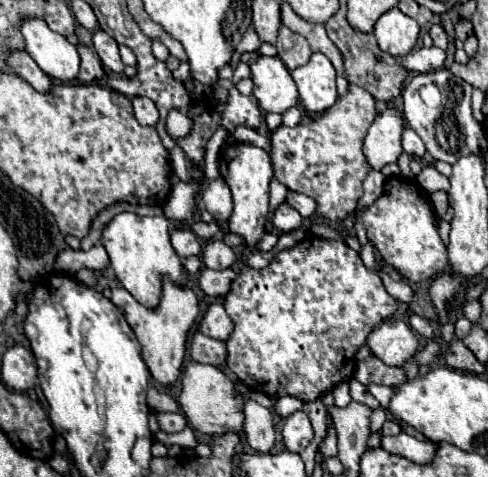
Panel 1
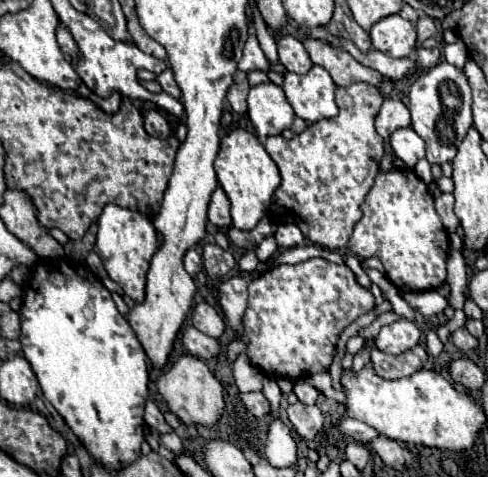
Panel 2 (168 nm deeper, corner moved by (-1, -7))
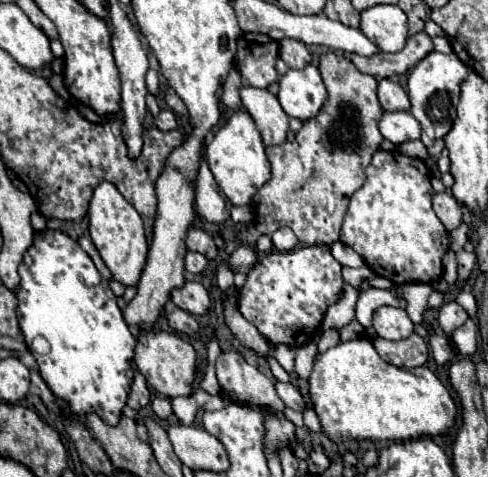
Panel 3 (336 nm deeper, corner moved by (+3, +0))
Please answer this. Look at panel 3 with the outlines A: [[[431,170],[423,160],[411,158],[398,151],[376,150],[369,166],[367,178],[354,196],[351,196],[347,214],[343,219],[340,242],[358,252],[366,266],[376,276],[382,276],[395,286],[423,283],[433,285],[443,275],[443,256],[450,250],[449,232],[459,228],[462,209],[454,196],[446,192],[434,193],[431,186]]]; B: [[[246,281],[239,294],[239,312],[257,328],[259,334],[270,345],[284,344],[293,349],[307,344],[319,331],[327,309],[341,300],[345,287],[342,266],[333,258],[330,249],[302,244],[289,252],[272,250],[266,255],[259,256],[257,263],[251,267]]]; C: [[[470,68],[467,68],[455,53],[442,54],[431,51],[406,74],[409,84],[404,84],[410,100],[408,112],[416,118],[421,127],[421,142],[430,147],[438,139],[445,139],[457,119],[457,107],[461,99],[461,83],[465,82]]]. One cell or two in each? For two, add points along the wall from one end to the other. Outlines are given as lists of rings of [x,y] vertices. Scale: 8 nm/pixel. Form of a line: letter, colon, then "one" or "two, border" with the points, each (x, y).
A: two, border (434, 193), (431, 198), (432, 210), (448, 232)
B: one
C: one

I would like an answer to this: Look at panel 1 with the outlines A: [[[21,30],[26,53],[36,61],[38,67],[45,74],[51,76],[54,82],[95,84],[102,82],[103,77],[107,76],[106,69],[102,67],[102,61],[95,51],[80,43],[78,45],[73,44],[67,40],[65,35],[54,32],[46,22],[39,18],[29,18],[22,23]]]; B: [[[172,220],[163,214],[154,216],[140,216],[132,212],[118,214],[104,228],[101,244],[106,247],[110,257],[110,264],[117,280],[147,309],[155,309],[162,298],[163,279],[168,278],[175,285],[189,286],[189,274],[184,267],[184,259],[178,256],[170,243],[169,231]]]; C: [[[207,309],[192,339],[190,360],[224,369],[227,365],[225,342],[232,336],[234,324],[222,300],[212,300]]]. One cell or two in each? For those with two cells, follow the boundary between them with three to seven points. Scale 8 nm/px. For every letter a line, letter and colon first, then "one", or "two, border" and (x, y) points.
A: two, border (77, 45), (80, 63), (76, 81)
B: one
C: two, border (198, 331), (219, 339), (224, 343)

